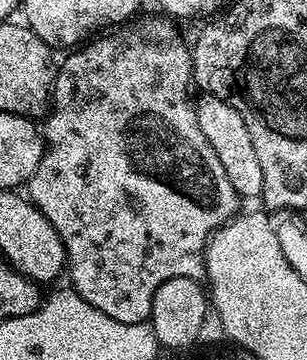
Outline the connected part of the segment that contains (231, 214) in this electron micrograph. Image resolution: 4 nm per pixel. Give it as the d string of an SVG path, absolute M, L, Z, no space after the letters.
M164 16L145 17L138 25L130 24L129 33L118 39L117 45L106 35L98 36L80 47L65 62L58 64L53 78L53 92L48 110L43 118L43 140L45 154L41 156L39 167L35 167L35 175L27 183L28 200L37 206L37 210L49 220L51 227L63 239L65 259L67 262L67 277L70 277L71 288L78 293L91 307L103 311L103 315L111 315L119 323L146 323L151 315L151 303L155 291L167 279L186 277L192 281L201 281L205 275L205 248L209 239L227 222L238 216L239 198L235 187L227 180L211 143L207 143L207 135L199 128L197 107L194 98L189 98L189 89L193 85L193 55L188 44L177 38L173 30L174 22Z

